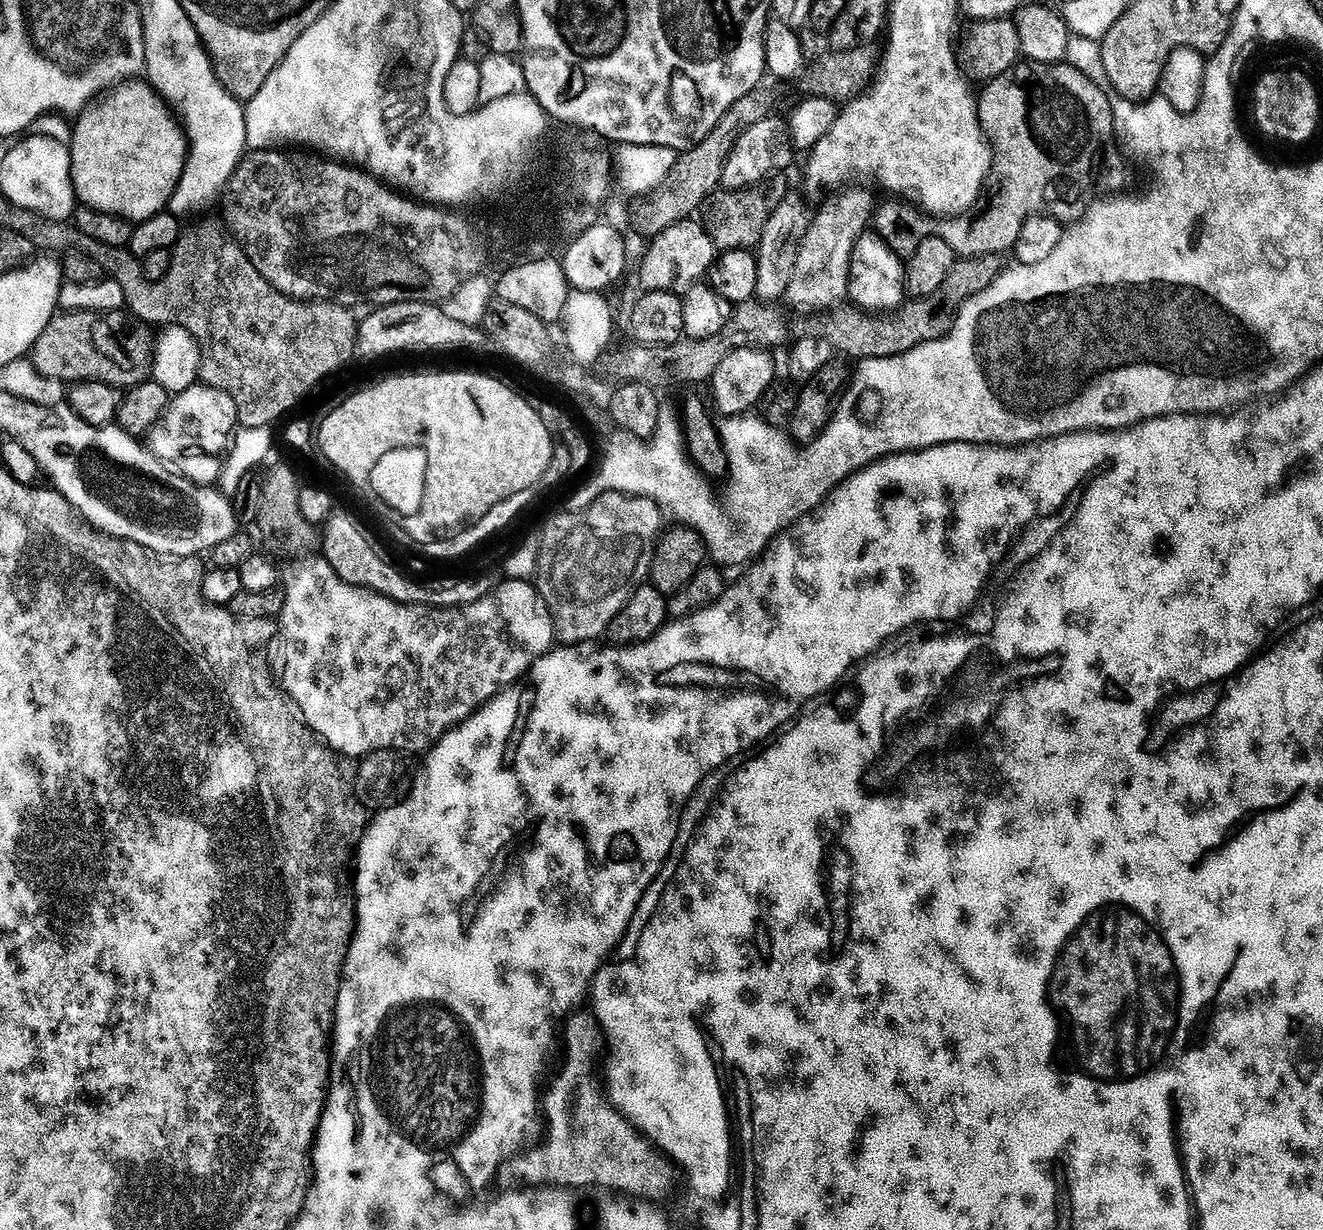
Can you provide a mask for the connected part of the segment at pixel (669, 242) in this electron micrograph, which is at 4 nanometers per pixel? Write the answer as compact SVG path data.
M689 218L670 226L662 234L651 237L649 244L652 245L645 250L644 257L640 260L640 284L644 292L684 294L693 285L701 283L711 273L712 266L718 259L718 250L714 246L710 234L706 234L703 224L696 218Z

